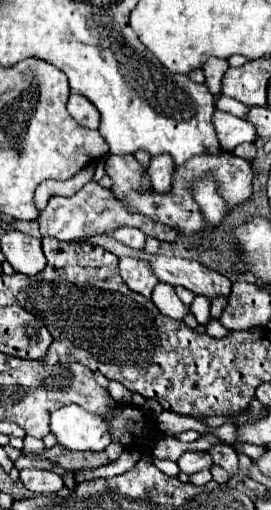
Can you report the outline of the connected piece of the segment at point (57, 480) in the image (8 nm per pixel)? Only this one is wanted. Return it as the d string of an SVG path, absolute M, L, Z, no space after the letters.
M21 470L21 482L31 492L59 492L63 488L63 478L49 470Z

